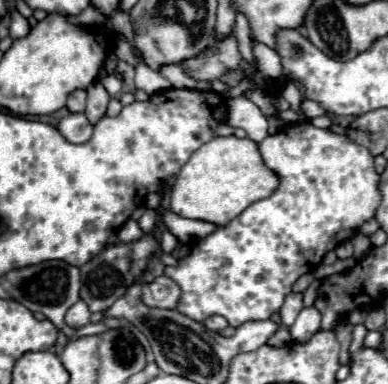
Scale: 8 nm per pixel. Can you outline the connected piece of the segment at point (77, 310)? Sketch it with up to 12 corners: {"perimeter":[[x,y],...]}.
{"perimeter":[[77,301],[65,315],[65,323],[81,329],[91,321],[91,311]]}

